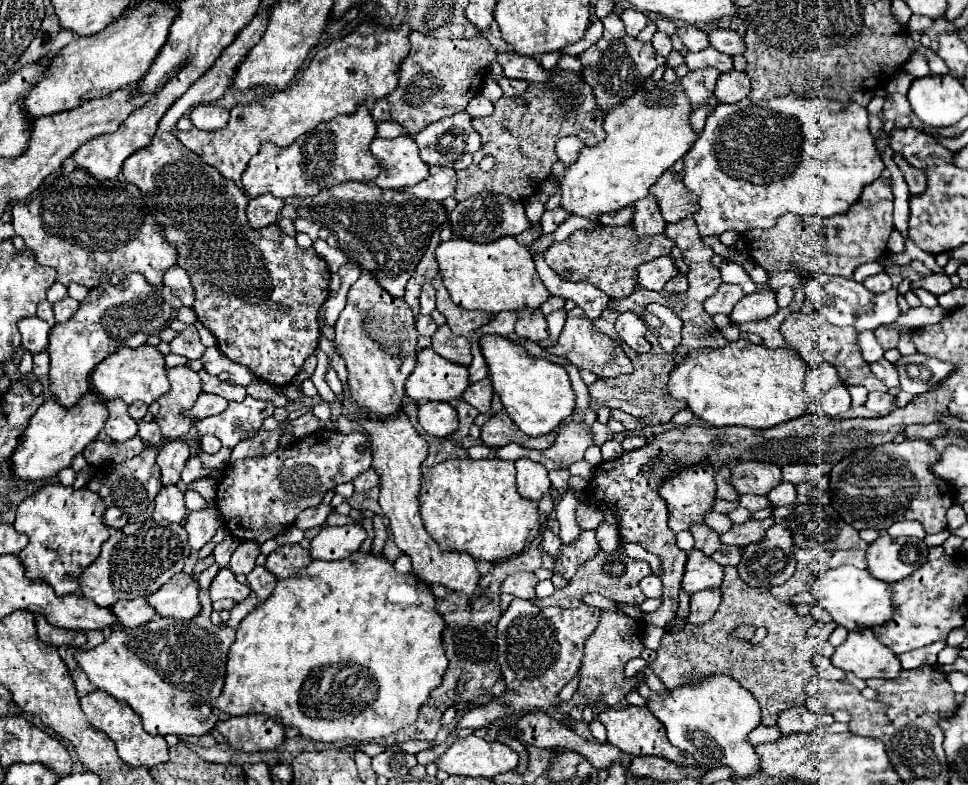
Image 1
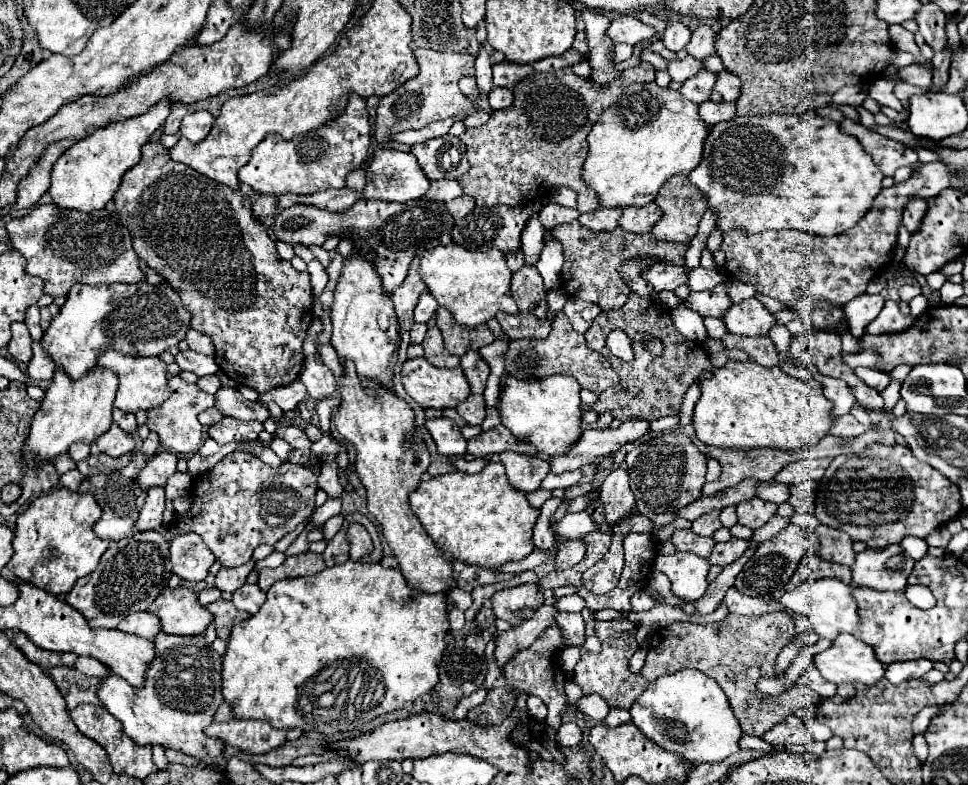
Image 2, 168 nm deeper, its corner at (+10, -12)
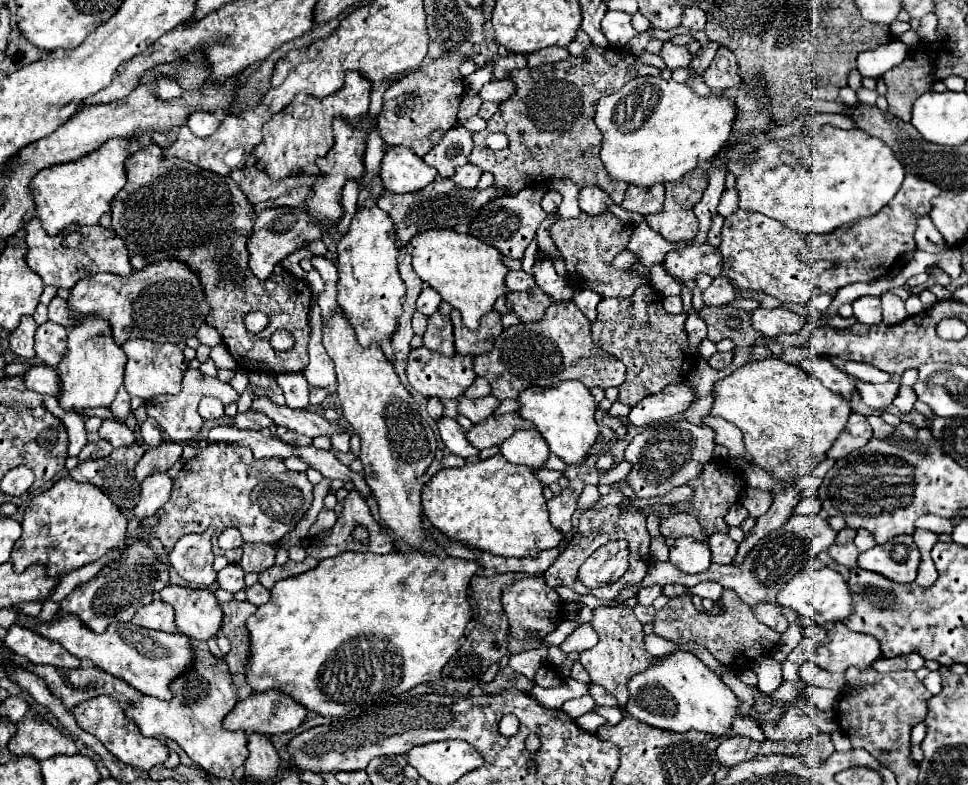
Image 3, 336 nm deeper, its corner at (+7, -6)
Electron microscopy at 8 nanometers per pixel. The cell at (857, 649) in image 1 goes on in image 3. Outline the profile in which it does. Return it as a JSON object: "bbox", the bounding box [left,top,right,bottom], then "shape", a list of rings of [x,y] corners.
{"bbox":[811,622,879,672],"shape":[[[837,622],[831,640],[817,648],[811,660],[827,672],[845,672],[851,666],[865,670],[879,656],[879,642],[873,636],[853,632],[843,622]]]}

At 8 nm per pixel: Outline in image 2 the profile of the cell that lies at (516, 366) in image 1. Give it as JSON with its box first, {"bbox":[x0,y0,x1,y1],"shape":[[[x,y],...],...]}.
{"bbox":[500,374,580,456],"shape":[[[554,374],[554,376],[546,376],[546,378],[538,378],[538,380],[518,380],[514,376],[506,376],[502,390],[500,390],[500,418],[502,424],[506,428],[512,430],[514,438],[522,444],[532,444],[538,452],[546,454],[546,456],[556,456],[556,454],[564,454],[568,450],[570,444],[574,444],[580,436],[580,386],[574,378],[562,376],[562,374]]]}

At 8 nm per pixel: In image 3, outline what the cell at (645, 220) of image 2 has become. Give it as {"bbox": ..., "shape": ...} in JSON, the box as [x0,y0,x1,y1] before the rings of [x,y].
{"bbox":[621,184,665,216],"shape":[[[655,184],[653,188],[629,186],[621,206],[625,210],[631,210],[631,212],[647,216],[647,214],[659,212],[663,208],[663,198],[665,198],[665,186],[663,184]]]}

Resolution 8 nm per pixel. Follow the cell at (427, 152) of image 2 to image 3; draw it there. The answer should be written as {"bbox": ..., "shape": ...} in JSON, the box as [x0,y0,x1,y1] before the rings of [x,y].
{"bbox":[423,126,471,178],"shape":[[[455,126],[429,154],[423,156],[423,160],[433,166],[441,178],[451,178],[457,166],[465,166],[465,162],[469,162],[471,148],[471,134],[463,126]]]}

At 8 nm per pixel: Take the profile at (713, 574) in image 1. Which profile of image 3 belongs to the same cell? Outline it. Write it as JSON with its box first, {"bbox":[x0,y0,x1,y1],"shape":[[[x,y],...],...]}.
{"bbox":[669,536,711,574],"shape":[[[681,536],[669,548],[669,562],[685,574],[699,574],[711,566],[711,550],[705,542]]]}

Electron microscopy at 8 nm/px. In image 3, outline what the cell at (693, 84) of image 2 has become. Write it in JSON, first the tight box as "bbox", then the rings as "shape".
{"bbox":[689,42,719,74],"shape":[[[709,42],[709,44],[701,46],[701,50],[697,52],[697,56],[689,62],[689,68],[691,68],[689,72],[703,74],[703,72],[705,72],[705,68],[711,64],[711,60],[713,60],[713,56],[715,56],[717,48],[719,48],[719,44],[715,44],[715,42]]]}

